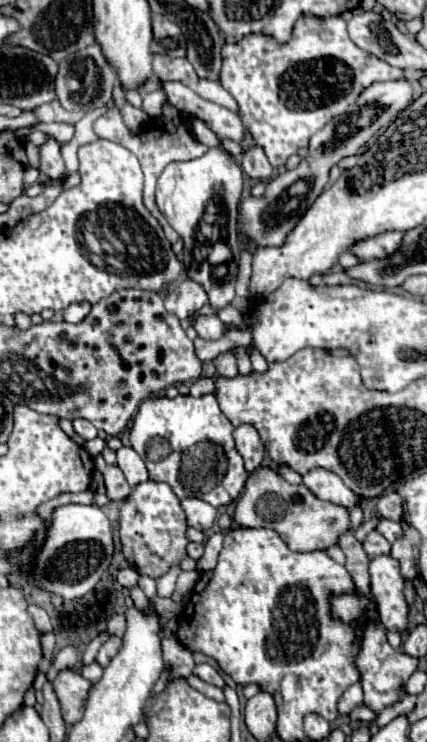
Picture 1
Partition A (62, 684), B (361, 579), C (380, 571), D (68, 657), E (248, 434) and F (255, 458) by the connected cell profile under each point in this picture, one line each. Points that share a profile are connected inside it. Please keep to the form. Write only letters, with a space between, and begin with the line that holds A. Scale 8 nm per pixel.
A
B
C
D
E F

